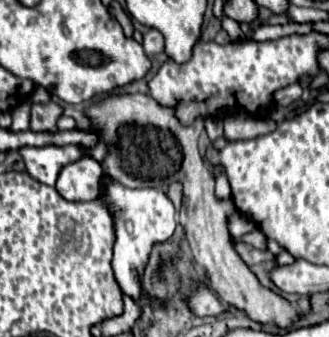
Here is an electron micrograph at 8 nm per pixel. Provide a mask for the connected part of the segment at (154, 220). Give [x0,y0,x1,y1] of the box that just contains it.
[100,182,176,308]

